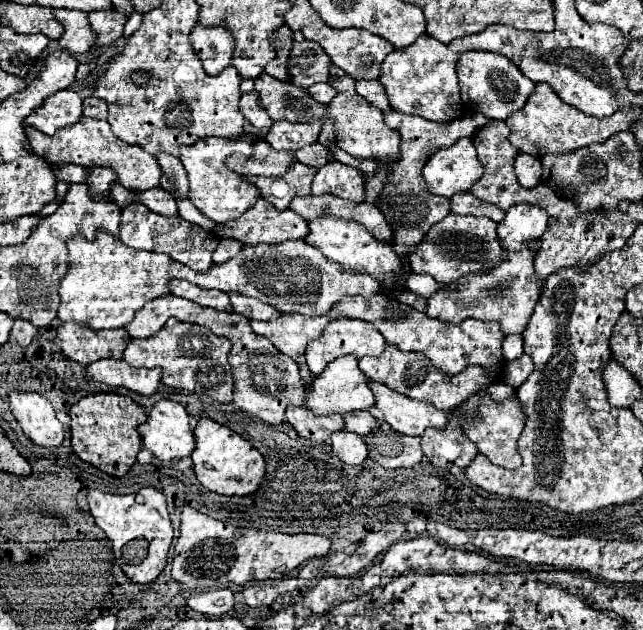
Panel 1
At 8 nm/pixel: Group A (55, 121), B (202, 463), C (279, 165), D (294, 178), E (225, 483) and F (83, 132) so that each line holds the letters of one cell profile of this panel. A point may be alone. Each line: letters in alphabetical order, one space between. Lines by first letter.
A
B E
C
D
F

